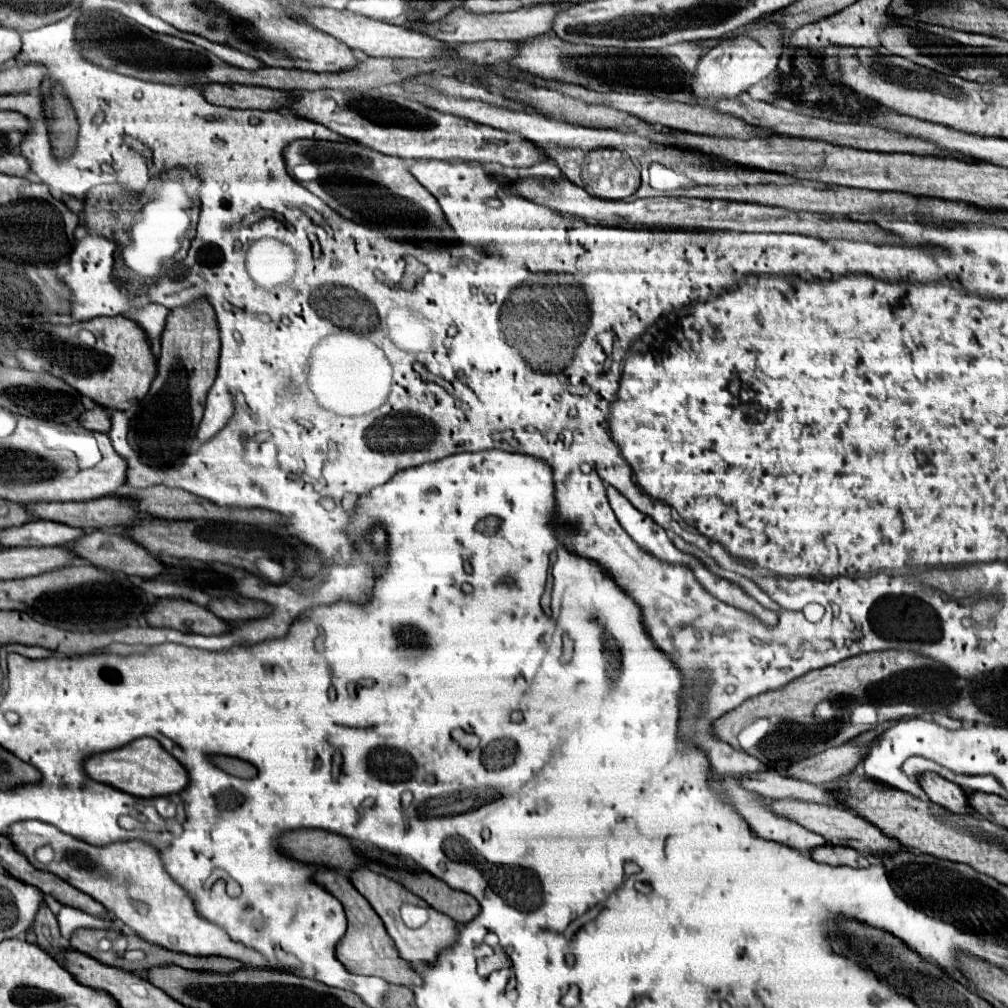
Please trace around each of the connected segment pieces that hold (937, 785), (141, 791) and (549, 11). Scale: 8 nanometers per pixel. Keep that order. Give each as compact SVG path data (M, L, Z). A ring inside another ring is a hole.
M924 773L918 777L918 785L924 789L924 793L930 797L932 803L938 803L952 813L974 815L972 809L968 809L968 801L964 801L964 791L956 787L952 781L936 773Z
M150 737L136 739L130 745L120 747L118 751L106 751L92 755L86 761L86 773L100 783L108 783L116 789L122 789L124 793L130 793L134 797L158 797L158 795L170 795L178 793L186 787L186 771L184 767L168 753L164 747Z
M540 3L540 5L532 5L532 7L524 7L518 11L510 11L510 13L488 13L488 15L476 15L476 13L448 13L444 17L440 17L434 23L420 23L420 21L410 21L412 29L444 41L448 45L456 45L456 43L474 43L474 41L526 41L530 37L538 37L544 33L552 31L552 17L554 13L564 11L568 5L554 5L554 3Z

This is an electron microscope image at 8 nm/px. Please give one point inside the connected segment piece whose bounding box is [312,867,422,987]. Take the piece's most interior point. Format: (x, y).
(366, 949)

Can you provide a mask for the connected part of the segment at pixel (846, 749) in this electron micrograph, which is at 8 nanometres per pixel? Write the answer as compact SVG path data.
M854 745L832 747L826 749L824 753L816 753L808 759L792 763L786 769L786 777L808 781L814 785L824 785L850 773L864 759L866 751L868 747L854 747Z

